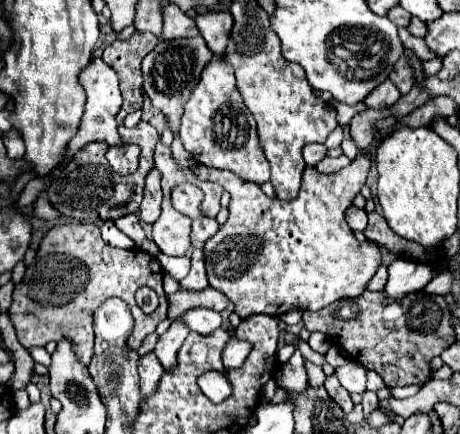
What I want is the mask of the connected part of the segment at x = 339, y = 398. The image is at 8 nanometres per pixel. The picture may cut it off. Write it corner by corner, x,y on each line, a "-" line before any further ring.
332,375
332,377
328,377
326,379
326,383
324,383
324,387
326,387
326,391
328,391
328,395
342,407
342,411
348,415
352,409
354,409
354,403
352,403
352,399
350,399
350,395
348,395
348,391
338,383
338,379
336,379
336,375

